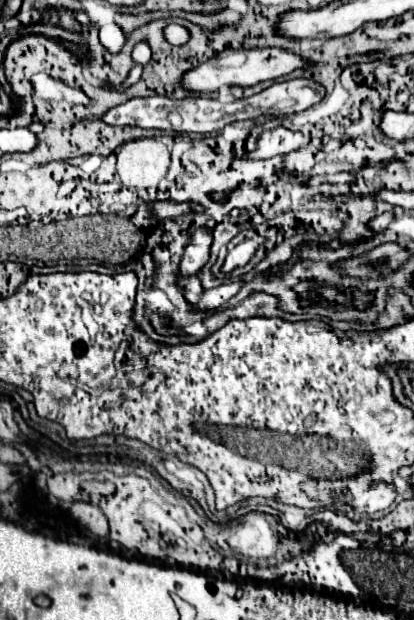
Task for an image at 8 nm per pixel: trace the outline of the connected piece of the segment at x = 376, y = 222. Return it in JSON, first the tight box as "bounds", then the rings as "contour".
{"bounds":[366,213,394,233],"contour":[[[382,213],[382,215],[372,217],[372,219],[366,223],[366,227],[372,229],[374,233],[380,233],[380,231],[388,229],[388,225],[390,225],[392,221],[394,221],[394,213]]]}

